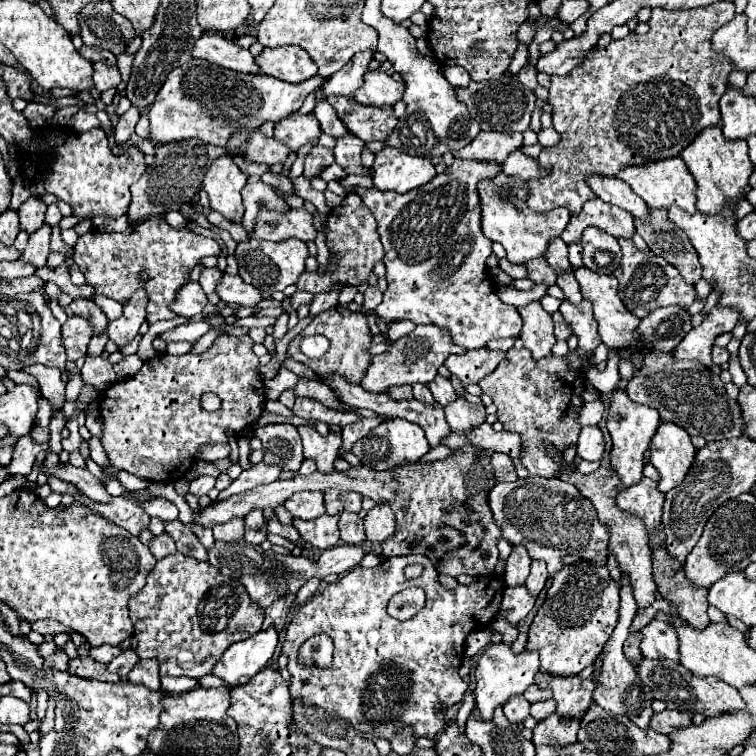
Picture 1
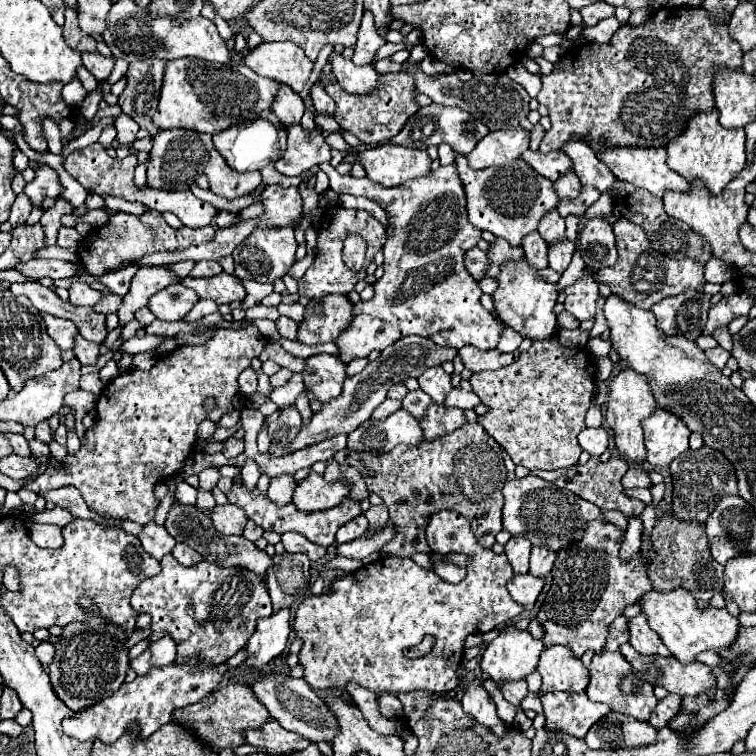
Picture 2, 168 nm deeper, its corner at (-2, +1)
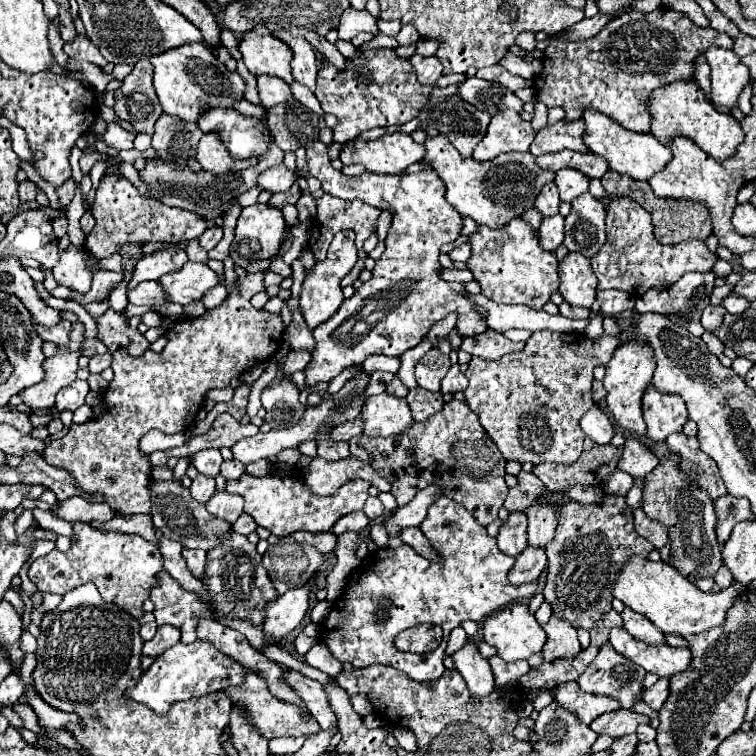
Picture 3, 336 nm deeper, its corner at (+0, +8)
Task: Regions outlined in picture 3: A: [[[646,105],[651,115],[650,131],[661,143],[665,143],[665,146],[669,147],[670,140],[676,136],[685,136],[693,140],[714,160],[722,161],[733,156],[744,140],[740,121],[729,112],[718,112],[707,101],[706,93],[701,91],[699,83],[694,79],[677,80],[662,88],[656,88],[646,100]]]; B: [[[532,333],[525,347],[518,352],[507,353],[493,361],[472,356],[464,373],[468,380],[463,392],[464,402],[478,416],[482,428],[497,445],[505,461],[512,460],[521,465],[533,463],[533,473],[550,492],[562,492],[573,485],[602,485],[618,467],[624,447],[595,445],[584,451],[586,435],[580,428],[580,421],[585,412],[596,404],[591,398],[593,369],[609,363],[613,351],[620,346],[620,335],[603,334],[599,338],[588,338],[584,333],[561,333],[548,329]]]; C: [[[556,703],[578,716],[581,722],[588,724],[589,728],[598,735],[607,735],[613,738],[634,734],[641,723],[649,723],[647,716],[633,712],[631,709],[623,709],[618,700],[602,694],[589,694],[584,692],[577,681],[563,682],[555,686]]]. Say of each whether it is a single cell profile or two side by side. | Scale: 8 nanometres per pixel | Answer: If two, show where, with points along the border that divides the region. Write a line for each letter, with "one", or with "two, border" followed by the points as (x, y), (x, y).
A: one
B: two, border (584, 451), (571, 463), (544, 461), (534, 465)
C: two, border (621, 707), (613, 711), (601, 713), (588, 724)

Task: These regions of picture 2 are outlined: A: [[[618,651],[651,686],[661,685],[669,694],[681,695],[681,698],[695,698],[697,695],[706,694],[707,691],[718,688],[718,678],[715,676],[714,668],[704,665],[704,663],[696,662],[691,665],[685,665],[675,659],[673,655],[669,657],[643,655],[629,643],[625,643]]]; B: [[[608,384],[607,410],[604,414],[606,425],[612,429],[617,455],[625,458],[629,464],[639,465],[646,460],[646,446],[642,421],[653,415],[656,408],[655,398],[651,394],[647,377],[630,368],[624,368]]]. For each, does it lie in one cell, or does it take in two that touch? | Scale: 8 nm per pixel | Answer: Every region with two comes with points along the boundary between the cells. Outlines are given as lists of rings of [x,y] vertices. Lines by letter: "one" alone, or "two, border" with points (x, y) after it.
A: one
B: one

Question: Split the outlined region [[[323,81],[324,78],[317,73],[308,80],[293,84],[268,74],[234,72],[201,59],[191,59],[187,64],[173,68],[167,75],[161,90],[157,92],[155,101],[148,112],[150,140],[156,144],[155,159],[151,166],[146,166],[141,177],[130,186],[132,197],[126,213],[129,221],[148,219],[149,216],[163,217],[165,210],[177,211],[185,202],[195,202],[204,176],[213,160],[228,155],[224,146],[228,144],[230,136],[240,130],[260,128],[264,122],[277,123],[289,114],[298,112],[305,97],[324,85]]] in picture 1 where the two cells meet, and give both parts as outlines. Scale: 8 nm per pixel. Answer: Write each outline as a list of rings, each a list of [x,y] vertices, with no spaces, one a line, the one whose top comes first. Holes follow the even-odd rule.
[[[191,59],[187,64],[173,68],[167,75],[161,90],[157,92],[155,101],[148,112],[150,125],[150,140],[154,144],[173,143],[187,139],[201,139],[207,144],[224,148],[230,136],[240,130],[253,130],[260,128],[264,122],[277,123],[284,120],[289,114],[298,112],[302,107],[305,97],[313,90],[324,85],[324,78],[316,76],[308,78],[298,84],[283,82],[268,74],[246,74],[221,68],[208,60]]]
[[[201,139],[156,145],[153,164],[146,166],[141,177],[130,186],[132,197],[126,213],[129,221],[148,219],[149,216],[163,217],[165,210],[177,211],[185,202],[195,202],[209,166],[213,160],[225,155],[228,153],[224,148]]]

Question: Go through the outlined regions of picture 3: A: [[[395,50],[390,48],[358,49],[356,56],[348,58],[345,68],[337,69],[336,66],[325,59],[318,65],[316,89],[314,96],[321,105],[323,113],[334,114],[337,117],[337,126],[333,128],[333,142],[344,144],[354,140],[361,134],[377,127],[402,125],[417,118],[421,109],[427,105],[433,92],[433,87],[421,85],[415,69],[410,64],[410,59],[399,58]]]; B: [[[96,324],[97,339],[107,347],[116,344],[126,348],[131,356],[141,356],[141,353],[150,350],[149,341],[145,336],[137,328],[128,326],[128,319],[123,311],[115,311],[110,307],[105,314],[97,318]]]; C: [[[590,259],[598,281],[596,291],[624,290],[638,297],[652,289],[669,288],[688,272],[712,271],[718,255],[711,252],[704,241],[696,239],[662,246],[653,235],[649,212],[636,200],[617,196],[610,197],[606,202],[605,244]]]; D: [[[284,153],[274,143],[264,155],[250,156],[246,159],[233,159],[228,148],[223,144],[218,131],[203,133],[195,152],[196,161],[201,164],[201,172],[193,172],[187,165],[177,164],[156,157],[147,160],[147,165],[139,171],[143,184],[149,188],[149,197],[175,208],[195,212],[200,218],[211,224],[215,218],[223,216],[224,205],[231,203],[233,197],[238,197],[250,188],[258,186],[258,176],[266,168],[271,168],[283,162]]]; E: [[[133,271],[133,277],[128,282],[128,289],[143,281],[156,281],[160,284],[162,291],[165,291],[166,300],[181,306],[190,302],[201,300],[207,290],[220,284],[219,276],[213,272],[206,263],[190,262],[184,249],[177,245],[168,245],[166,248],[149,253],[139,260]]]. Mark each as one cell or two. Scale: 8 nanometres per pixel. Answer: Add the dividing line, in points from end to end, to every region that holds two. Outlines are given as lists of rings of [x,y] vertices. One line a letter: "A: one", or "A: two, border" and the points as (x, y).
A: one
B: one
C: one
D: two, border (259, 157), (254, 165), (240, 170), (219, 174), (202, 170)
E: two, border (188, 261), (175, 271), (165, 273), (156, 281)

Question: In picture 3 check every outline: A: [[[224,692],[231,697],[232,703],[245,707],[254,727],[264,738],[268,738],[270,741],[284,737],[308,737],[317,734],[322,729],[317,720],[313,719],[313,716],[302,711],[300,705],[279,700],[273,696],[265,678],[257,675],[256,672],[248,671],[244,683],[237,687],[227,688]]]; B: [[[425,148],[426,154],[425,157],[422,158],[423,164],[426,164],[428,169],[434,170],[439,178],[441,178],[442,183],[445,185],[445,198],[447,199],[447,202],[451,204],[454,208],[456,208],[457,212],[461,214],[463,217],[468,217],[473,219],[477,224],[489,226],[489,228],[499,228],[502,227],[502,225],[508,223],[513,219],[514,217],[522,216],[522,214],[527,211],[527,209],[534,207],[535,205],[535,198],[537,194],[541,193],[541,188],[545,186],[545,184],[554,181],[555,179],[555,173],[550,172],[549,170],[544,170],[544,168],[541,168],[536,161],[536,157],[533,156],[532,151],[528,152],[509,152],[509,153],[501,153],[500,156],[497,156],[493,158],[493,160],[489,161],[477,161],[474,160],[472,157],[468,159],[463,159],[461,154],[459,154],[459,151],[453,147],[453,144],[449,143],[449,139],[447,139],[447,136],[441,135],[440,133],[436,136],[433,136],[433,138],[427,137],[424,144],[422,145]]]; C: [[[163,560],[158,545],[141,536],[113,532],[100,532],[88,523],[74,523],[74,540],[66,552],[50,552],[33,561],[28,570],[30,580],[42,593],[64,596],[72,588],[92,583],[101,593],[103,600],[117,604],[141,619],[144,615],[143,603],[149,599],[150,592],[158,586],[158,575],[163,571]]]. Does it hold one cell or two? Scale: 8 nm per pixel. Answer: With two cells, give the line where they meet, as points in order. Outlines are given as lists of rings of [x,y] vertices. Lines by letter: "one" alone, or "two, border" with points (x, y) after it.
A: one
B: one
C: one

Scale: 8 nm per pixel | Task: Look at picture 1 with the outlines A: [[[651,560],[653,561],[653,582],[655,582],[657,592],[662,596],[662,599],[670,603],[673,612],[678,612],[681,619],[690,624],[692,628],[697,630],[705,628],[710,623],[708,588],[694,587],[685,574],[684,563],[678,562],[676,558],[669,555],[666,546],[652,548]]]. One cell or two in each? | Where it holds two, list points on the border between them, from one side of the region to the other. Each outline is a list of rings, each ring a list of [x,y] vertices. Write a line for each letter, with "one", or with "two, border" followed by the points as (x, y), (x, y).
A: one

